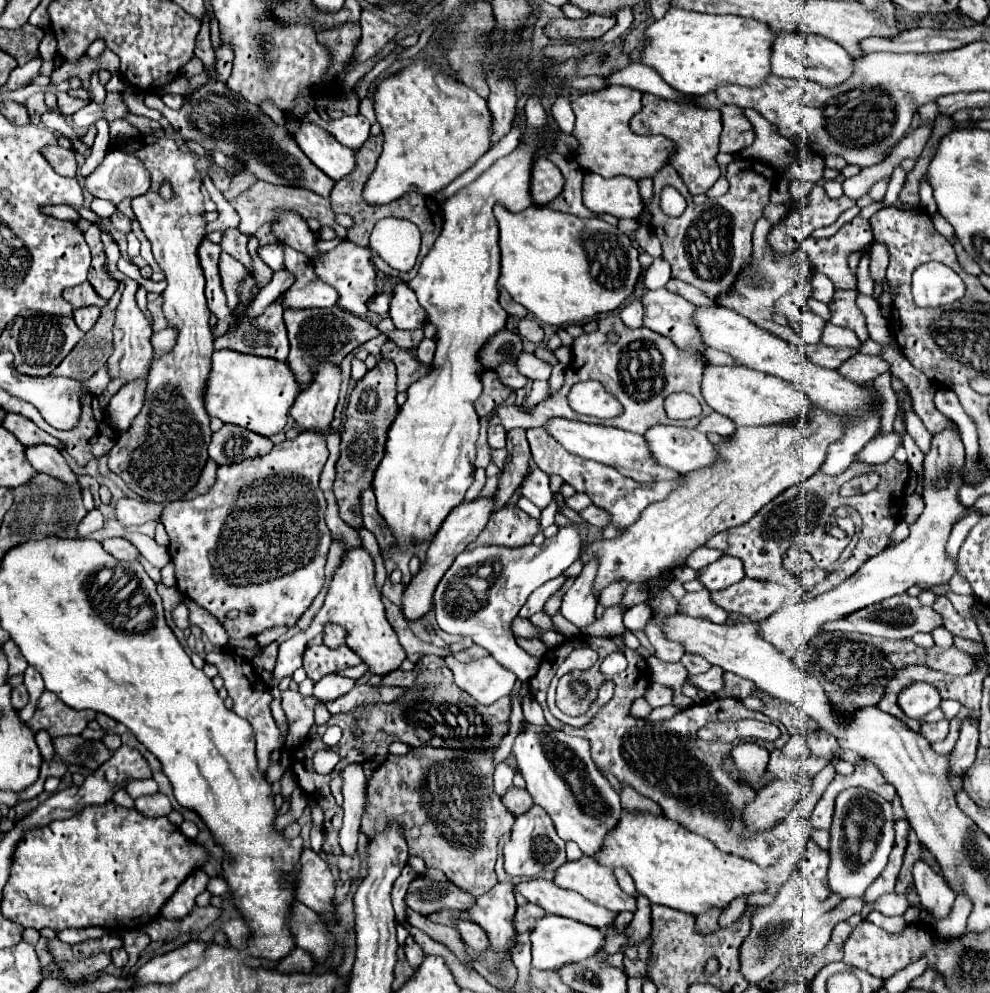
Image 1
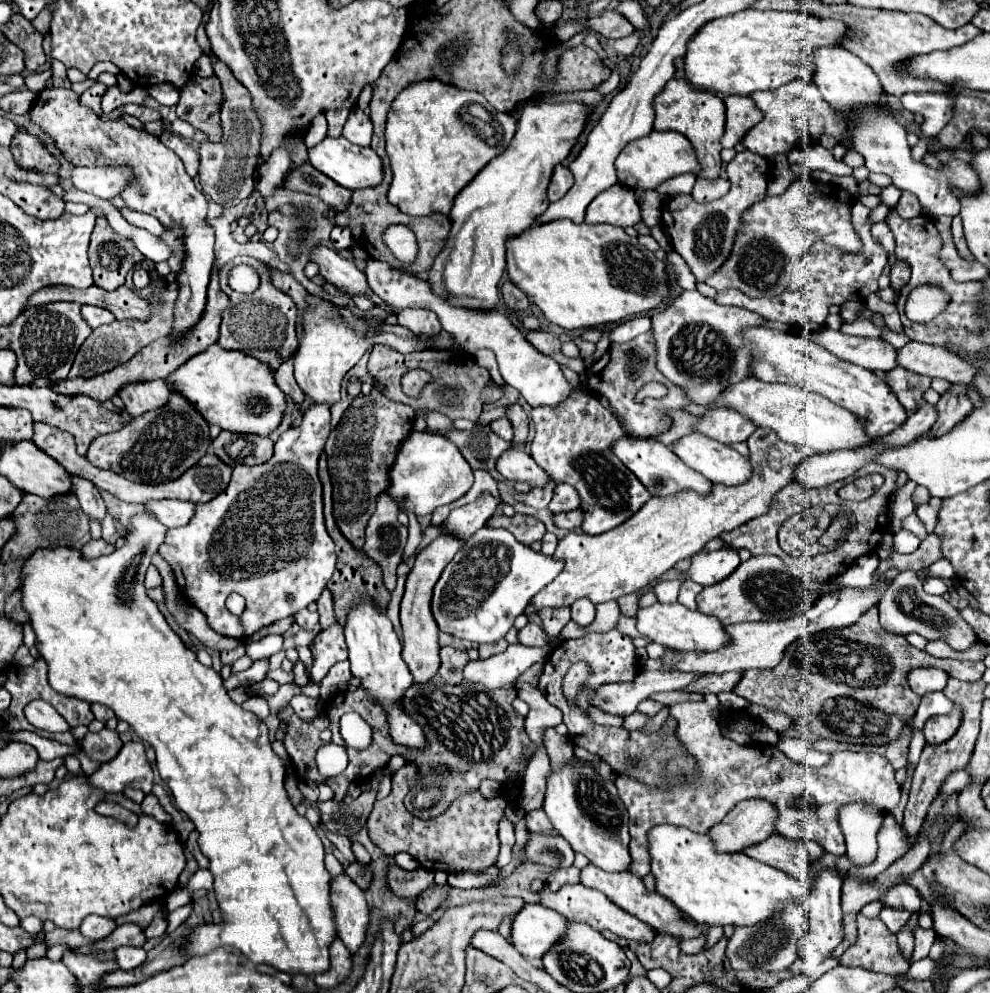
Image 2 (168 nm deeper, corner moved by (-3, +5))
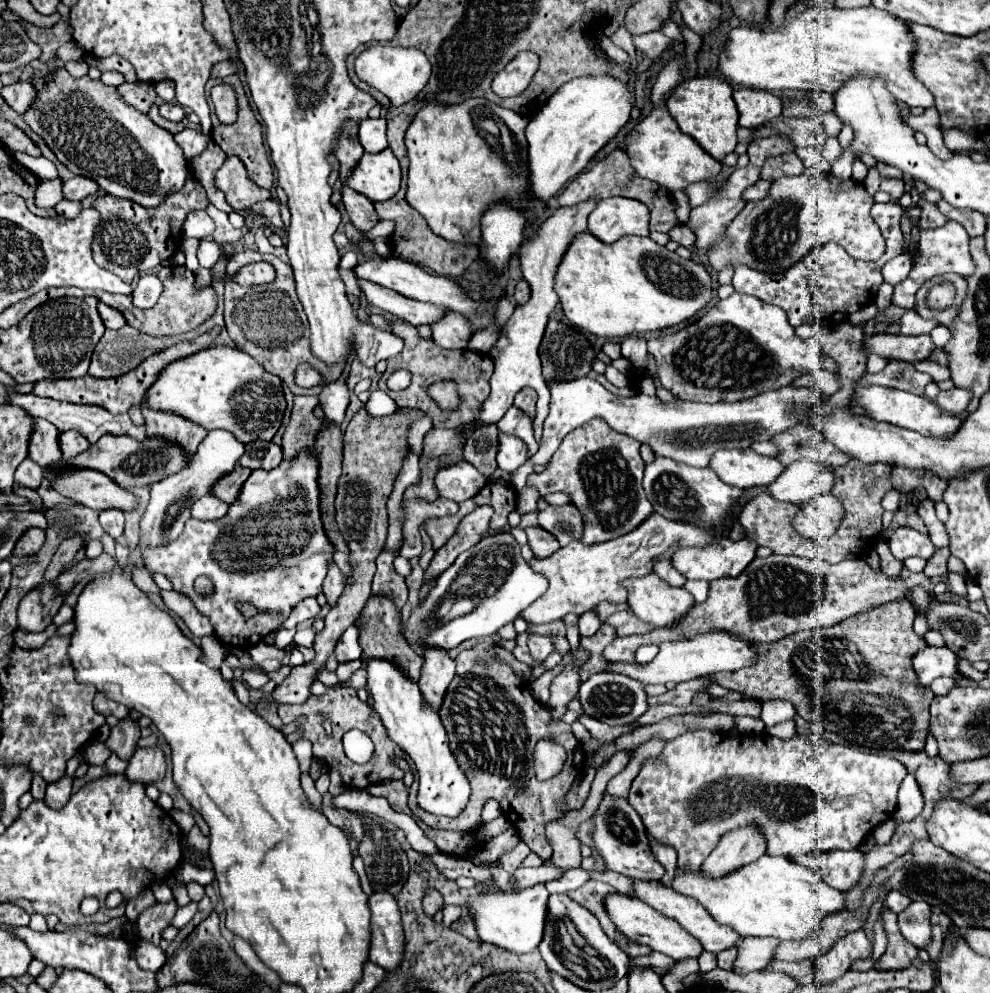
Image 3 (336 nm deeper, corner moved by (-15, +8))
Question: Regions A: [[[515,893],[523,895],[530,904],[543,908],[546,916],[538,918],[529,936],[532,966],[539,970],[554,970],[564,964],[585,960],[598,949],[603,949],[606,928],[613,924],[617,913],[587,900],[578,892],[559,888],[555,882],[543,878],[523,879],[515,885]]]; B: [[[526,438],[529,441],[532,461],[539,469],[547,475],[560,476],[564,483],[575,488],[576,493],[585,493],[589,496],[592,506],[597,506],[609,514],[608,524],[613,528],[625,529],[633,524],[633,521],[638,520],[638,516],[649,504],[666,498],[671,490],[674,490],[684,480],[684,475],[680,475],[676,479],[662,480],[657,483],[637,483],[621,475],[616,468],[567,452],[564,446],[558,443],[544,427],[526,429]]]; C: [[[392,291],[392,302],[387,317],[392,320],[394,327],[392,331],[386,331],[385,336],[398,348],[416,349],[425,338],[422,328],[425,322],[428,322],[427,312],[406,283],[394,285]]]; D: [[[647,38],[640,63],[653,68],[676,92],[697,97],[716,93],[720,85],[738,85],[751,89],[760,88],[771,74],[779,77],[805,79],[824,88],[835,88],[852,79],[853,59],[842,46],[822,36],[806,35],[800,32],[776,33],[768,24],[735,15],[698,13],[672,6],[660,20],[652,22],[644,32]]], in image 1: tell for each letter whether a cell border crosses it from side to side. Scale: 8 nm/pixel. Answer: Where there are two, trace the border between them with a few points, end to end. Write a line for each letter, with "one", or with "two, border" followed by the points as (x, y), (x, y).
A: two, border (546, 914), (563, 915), (604, 931)
B: one
C: two, border (393, 328), (407, 329), (421, 329)
D: two, border (777, 33), (773, 39), (771, 56), (769, 58), (772, 72)

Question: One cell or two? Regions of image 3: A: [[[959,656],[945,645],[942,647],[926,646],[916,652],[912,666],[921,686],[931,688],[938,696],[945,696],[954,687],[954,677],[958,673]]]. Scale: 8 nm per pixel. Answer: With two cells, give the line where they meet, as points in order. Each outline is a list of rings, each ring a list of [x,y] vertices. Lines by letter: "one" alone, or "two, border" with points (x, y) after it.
A: two, border (953, 679), (942, 675), (935, 678), (929, 684), (929, 687)

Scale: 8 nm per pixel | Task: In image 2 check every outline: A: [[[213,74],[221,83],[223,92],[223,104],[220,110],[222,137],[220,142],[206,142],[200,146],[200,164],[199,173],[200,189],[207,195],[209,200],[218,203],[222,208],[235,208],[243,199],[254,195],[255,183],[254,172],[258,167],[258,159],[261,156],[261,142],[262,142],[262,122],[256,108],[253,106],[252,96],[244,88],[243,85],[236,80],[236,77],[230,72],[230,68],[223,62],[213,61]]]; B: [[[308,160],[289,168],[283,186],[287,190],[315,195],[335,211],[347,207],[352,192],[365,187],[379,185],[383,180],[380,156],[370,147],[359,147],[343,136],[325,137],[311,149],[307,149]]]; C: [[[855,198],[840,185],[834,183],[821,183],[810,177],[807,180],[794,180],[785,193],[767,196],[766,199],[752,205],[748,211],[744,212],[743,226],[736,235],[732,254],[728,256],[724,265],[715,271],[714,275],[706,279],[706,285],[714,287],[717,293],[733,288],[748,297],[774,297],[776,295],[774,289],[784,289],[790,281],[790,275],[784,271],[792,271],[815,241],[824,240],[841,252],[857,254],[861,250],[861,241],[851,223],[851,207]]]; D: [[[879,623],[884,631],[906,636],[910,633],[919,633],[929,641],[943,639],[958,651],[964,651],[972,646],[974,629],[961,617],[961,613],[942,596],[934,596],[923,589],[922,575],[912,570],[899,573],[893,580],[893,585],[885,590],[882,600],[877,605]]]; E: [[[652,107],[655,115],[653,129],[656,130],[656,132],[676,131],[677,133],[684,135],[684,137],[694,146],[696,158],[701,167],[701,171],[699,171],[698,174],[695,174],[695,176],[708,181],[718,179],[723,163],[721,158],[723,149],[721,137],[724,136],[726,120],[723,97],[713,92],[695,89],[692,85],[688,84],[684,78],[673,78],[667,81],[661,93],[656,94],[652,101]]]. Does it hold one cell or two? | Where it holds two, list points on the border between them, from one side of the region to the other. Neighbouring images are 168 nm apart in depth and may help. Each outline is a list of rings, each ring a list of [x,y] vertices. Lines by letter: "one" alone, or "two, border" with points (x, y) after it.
A: one
B: two, border (308, 159), (317, 170), (323, 172), (338, 185), (345, 186), (352, 191)
C: one
D: one
E: one

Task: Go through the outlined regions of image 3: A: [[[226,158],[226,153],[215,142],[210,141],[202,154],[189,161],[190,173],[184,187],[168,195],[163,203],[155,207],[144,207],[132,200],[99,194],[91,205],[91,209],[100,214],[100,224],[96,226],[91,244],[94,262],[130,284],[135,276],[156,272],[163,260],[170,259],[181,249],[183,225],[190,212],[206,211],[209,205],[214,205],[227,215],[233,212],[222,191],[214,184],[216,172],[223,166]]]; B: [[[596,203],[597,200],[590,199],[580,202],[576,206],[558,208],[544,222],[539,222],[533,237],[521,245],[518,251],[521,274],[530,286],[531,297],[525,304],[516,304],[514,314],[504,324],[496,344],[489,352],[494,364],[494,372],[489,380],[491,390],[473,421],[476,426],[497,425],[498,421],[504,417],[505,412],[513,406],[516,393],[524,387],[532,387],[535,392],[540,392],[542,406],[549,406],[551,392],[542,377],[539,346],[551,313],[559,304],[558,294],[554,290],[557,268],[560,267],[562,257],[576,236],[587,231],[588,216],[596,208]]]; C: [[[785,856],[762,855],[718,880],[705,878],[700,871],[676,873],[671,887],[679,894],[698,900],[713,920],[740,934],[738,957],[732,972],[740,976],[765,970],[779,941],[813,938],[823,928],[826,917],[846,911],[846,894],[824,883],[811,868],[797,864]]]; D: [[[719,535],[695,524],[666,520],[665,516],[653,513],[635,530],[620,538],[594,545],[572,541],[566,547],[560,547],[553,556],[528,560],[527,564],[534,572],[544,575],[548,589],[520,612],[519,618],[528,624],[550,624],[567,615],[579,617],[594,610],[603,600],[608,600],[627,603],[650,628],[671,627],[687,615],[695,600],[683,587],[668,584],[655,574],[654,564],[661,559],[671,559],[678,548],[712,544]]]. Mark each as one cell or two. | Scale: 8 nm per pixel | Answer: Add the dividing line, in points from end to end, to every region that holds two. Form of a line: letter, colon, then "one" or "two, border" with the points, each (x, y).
A: two, border (190, 171), (202, 185), (211, 204)
B: one
C: two, border (742, 939), (745, 936), (771, 936), (778, 941)
D: two, border (653, 571), (645, 575), (629, 577), (621, 583), (626, 591), (626, 602)

